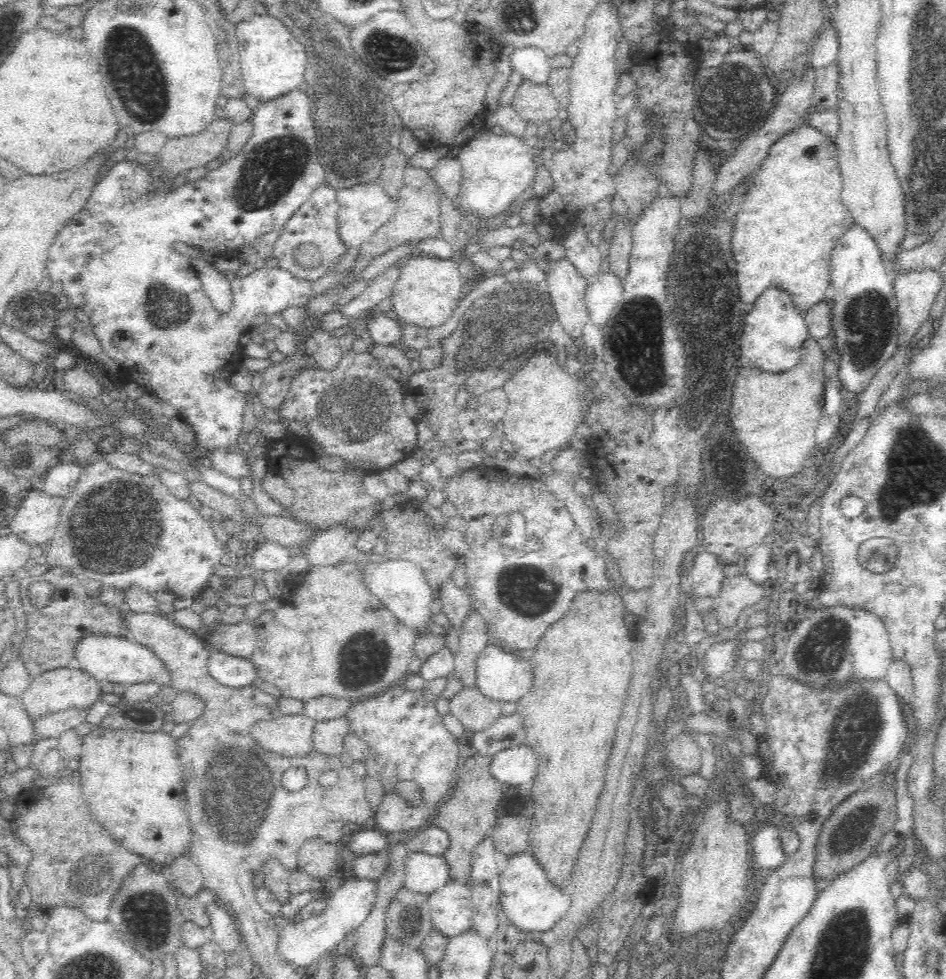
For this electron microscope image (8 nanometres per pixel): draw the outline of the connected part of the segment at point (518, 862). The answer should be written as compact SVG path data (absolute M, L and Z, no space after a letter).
M522 852L512 856L508 868L502 874L499 873L497 878L502 878L502 890L497 890L499 902L504 906L503 910L506 910L508 918L522 930L550 930L571 907L569 892L562 885L556 886L546 878L534 854Z

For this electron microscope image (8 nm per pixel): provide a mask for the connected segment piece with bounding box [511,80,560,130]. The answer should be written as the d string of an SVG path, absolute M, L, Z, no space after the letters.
M522 82L516 100L511 106L524 120L536 124L543 130L552 118L558 116L558 102L552 98L548 85L536 86L532 82Z

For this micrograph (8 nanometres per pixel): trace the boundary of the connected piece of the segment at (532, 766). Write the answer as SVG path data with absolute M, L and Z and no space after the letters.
M518 746L518 748L508 748L502 750L494 756L492 768L494 778L506 782L506 784L526 784L528 774L532 776L538 772L538 758L530 746Z

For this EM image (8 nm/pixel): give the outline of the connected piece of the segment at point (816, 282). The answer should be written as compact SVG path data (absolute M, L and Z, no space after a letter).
M800 125L777 141L760 168L751 175L750 181L754 180L754 186L749 187L750 192L738 212L732 250L738 264L738 284L744 302L756 302L768 288L778 288L790 294L802 313L825 300L824 295L832 282L832 248L838 244L844 230L854 224L854 220L840 198L842 180L835 142L812 125Z

